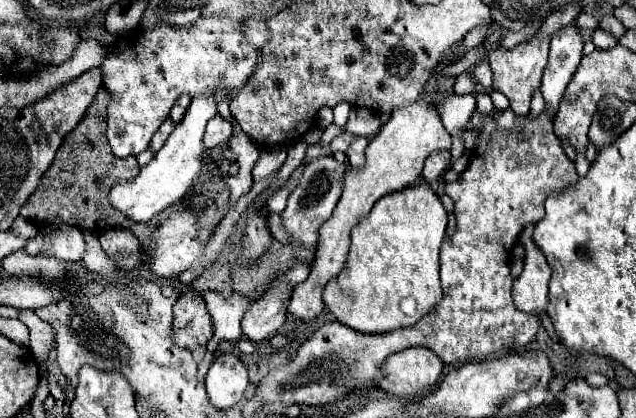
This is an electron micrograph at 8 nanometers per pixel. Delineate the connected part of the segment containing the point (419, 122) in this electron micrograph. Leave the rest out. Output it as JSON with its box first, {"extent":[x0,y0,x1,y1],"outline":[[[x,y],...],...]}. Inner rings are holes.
{"extent":[287,73,451,319],"outline":[[[433,73],[431,77],[429,77],[429,81],[427,81],[427,85],[425,85],[425,91],[419,95],[421,99],[417,99],[417,101],[413,101],[413,103],[409,103],[409,105],[405,105],[405,107],[399,107],[399,109],[395,109],[393,113],[391,113],[391,119],[381,127],[381,131],[369,141],[369,145],[367,145],[367,149],[365,149],[365,165],[361,167],[361,169],[347,169],[345,171],[345,175],[343,175],[343,193],[341,193],[341,197],[339,197],[339,205],[335,207],[335,211],[333,211],[333,215],[331,215],[331,219],[327,219],[327,223],[323,223],[323,227],[319,229],[319,243],[317,243],[317,249],[315,249],[315,259],[313,259],[313,263],[311,263],[311,271],[309,271],[309,277],[303,281],[303,283],[299,283],[295,289],[293,289],[293,293],[291,293],[291,299],[289,299],[289,307],[287,307],[287,311],[291,313],[291,315],[309,315],[307,319],[315,319],[317,315],[321,315],[321,311],[323,311],[323,299],[321,299],[321,293],[323,293],[323,289],[325,289],[325,285],[327,285],[327,281],[329,279],[333,279],[335,275],[339,275],[339,271],[343,269],[343,265],[345,265],[345,257],[347,257],[347,251],[349,251],[349,231],[351,231],[351,227],[353,225],[357,225],[369,211],[371,211],[371,207],[375,205],[375,201],[379,201],[383,195],[387,195],[387,193],[393,193],[393,191],[401,191],[403,187],[409,187],[409,185],[413,185],[415,183],[415,179],[421,175],[421,171],[423,171],[423,161],[431,155],[431,153],[435,153],[435,151],[449,151],[451,149],[451,135],[445,131],[445,127],[443,127],[443,123],[441,123],[441,119],[439,119],[439,115],[437,115],[437,111],[435,111],[435,99],[437,99],[437,91],[435,91],[435,95],[431,93],[437,85],[435,85],[435,81],[437,81],[437,73]]]}

